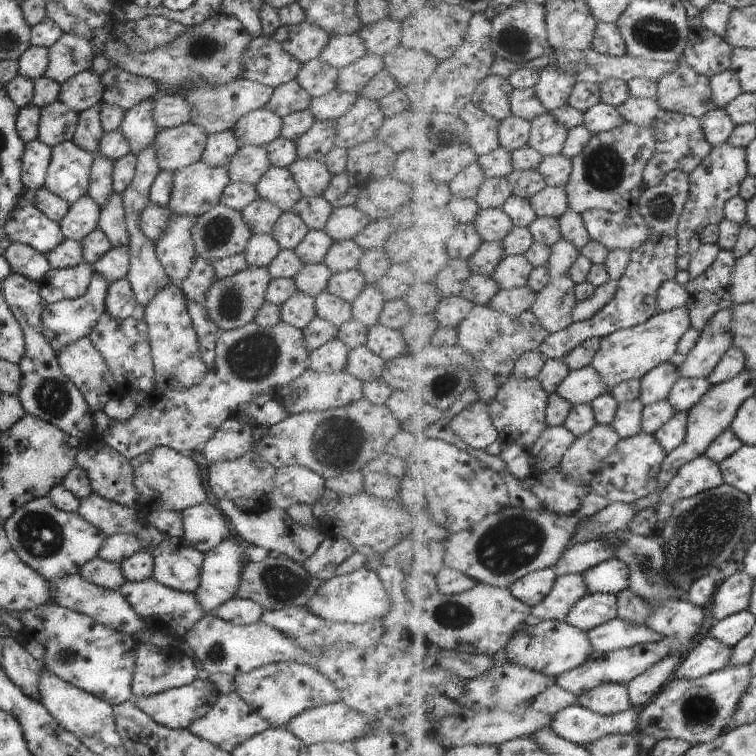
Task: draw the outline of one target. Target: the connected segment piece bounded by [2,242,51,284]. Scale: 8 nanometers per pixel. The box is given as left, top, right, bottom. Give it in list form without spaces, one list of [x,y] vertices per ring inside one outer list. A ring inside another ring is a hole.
[[[12,242],[2,256],[8,262],[11,271],[38,284],[51,270],[44,254],[40,254],[34,248],[21,242]]]

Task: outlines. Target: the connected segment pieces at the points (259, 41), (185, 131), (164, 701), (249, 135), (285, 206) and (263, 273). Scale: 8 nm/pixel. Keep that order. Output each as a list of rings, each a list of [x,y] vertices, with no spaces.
[[[265,35],[253,38],[244,54],[242,78],[274,88],[296,79],[302,66]]]
[[[191,123],[160,131],[154,140],[160,169],[174,174],[199,162],[207,139],[208,134]]]
[[[194,680],[187,686],[140,699],[134,698],[133,704],[145,714],[148,714],[157,724],[168,729],[183,730],[188,729],[192,722],[197,722],[200,718],[209,714],[210,710],[215,708],[219,696],[219,691],[217,691],[216,686],[210,680]]]
[[[259,109],[242,116],[233,127],[240,145],[268,145],[281,136],[283,118],[274,112]]]
[[[271,167],[255,186],[258,197],[278,209],[292,211],[303,196],[290,172],[283,167]]]
[[[252,267],[230,277],[216,278],[205,295],[204,307],[208,319],[221,331],[230,331],[255,322],[258,310],[265,304],[271,275],[266,267]]]

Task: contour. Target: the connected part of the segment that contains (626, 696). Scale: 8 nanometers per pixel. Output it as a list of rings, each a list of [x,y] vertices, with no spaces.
[[[607,684],[596,687],[590,693],[579,697],[579,704],[596,711],[596,714],[614,716],[632,710],[628,685]]]

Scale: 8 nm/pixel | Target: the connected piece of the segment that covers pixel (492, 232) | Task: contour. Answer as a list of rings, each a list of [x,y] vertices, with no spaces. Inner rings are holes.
[[[503,208],[481,210],[475,225],[484,242],[504,241],[508,234],[515,229],[514,219]]]

